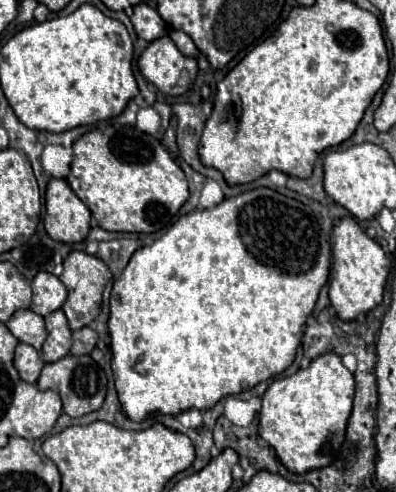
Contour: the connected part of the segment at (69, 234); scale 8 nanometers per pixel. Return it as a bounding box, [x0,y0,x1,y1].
[45,179,91,243]

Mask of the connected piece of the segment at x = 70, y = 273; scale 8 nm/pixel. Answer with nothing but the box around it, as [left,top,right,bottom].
[59,251,111,331]

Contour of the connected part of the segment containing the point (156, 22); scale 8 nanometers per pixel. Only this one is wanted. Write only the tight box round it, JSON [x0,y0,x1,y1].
[131,3,167,41]

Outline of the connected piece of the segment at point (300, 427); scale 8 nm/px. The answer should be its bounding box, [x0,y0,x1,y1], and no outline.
[259,353,355,473]

